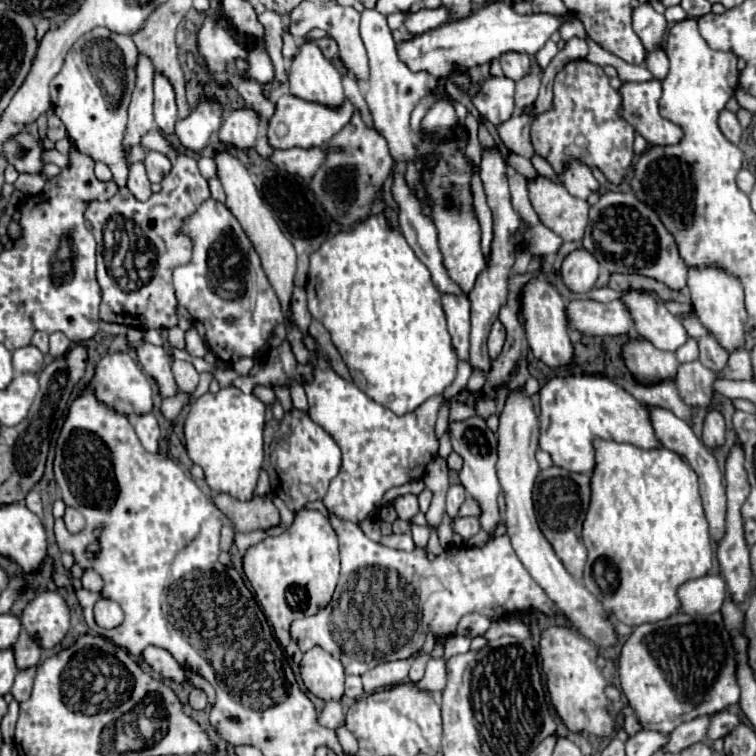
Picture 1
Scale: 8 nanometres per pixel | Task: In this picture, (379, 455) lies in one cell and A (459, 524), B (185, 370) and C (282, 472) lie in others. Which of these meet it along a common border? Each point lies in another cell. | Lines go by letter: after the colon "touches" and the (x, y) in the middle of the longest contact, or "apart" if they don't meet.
A: apart
B: apart
C: touches (336, 445)

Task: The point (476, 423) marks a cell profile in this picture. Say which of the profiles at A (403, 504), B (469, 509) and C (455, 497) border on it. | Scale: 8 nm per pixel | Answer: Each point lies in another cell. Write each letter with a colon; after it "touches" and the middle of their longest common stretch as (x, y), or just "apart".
A: apart
B: touches (477, 502)
C: touches (462, 486)

